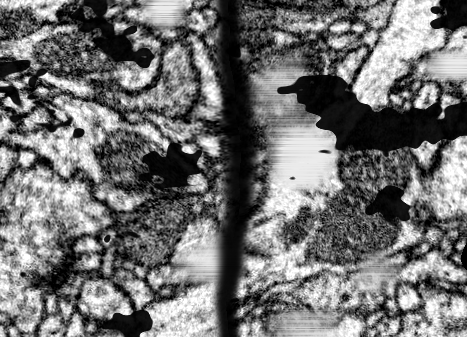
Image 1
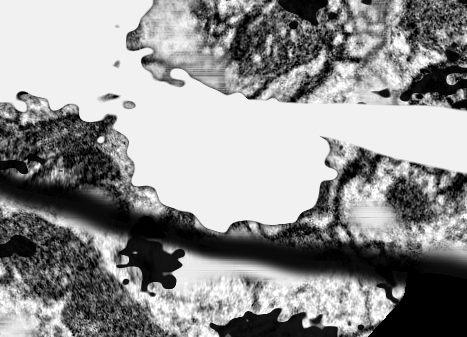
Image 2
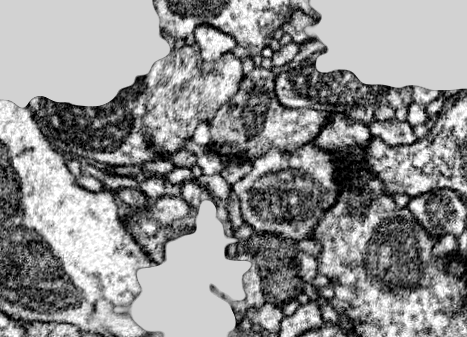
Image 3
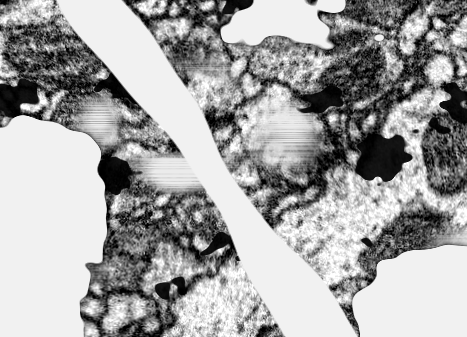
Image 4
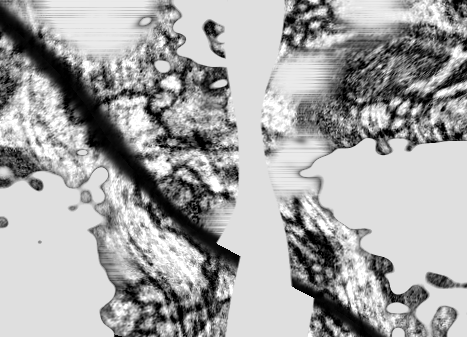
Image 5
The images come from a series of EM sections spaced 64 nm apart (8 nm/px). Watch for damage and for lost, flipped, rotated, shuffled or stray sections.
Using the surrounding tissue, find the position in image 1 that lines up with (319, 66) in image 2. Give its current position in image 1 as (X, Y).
(70, 90)

